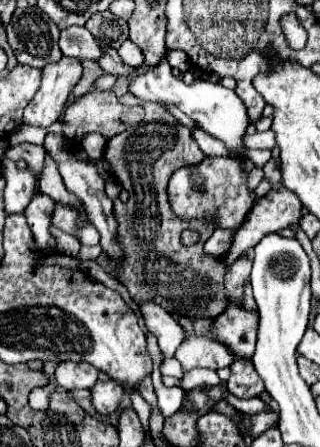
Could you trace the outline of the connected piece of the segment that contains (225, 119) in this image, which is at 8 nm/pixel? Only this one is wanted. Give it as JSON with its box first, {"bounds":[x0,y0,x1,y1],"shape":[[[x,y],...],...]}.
{"bounds":[128,55,248,151],"shape":[[[166,55],[160,59],[158,65],[148,67],[148,71],[132,77],[130,85],[128,85],[128,93],[132,93],[134,97],[138,97],[142,101],[152,101],[152,103],[160,103],[160,105],[176,105],[188,117],[196,119],[196,123],[206,133],[224,141],[228,149],[236,149],[236,151],[244,149],[242,137],[248,127],[248,113],[246,113],[246,107],[240,101],[240,97],[232,89],[226,89],[222,85],[203,79],[192,84],[184,83],[180,77],[172,75]]]}

